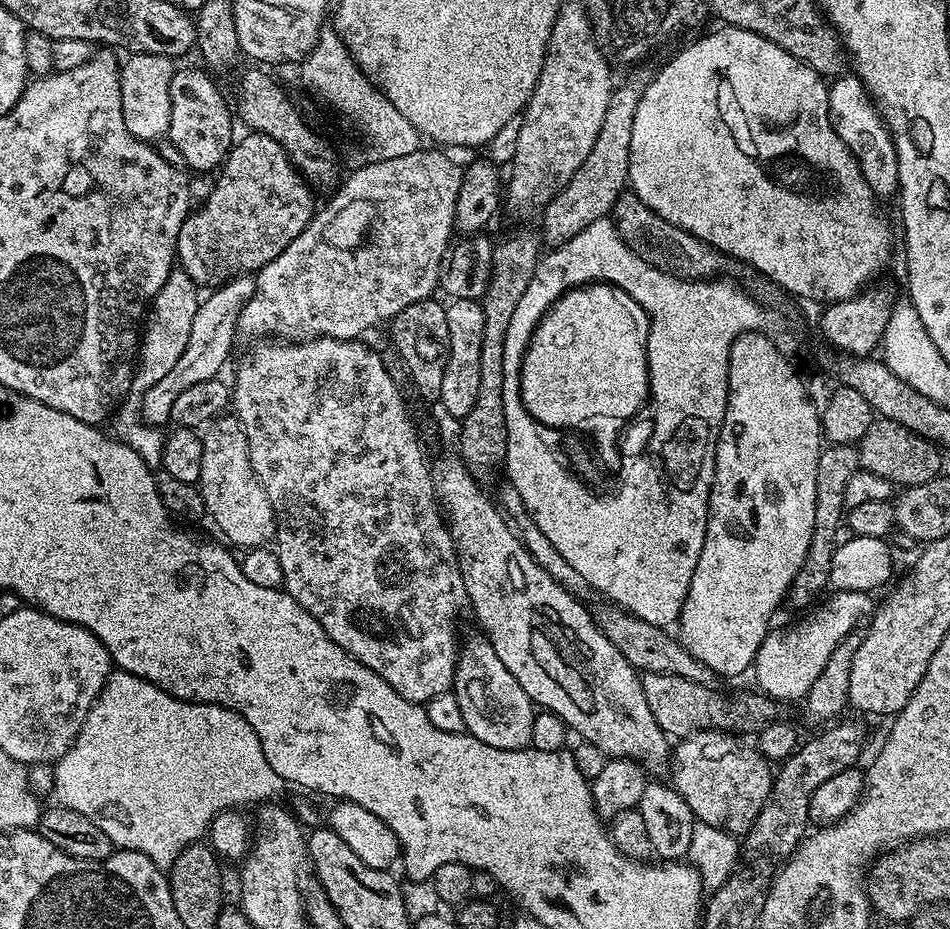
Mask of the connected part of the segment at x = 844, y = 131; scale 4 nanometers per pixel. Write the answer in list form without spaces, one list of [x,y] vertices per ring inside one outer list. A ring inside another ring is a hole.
[[[841,74],[828,84],[828,113],[838,138],[842,138],[850,154],[854,154],[872,191],[880,198],[895,197],[900,179],[898,154],[892,141],[892,133],[888,131],[888,125],[884,123],[880,111],[872,103],[872,97],[864,89],[864,84],[854,74]]]

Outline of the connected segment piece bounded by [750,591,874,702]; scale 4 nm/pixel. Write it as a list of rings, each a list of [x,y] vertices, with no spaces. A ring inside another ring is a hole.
[[[837,592],[817,610],[813,616],[804,616],[797,624],[784,628],[781,632],[769,630],[762,646],[758,646],[756,657],[752,660],[751,675],[756,675],[755,687],[765,696],[777,702],[783,700],[803,701],[808,695],[814,678],[822,674],[830,654],[851,632],[861,627],[860,619],[873,611],[873,597],[866,592]]]

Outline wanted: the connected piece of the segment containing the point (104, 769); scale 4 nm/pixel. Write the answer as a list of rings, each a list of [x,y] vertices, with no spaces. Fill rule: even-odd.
[[[113,670],[108,673],[106,682],[102,686],[102,690],[98,694],[98,698],[90,706],[90,710],[86,714],[86,718],[82,722],[82,730],[78,734],[78,738],[72,743],[72,748],[66,750],[66,754],[60,760],[56,761],[54,765],[56,773],[56,781],[52,787],[54,797],[56,796],[55,803],[61,808],[69,808],[70,810],[78,810],[78,814],[86,814],[86,818],[90,818],[90,822],[94,822],[94,826],[102,829],[102,834],[106,834],[106,838],[110,838],[110,842],[117,849],[120,850],[134,850],[146,854],[146,858],[150,858],[150,862],[154,862],[161,870],[166,870],[174,862],[174,858],[178,858],[178,854],[188,844],[197,843],[207,833],[209,824],[212,823],[212,817],[217,812],[227,812],[235,809],[237,806],[244,806],[240,804],[252,804],[251,806],[259,805],[261,802],[276,802],[281,799],[280,795],[286,791],[286,785],[282,778],[278,778],[278,774],[274,774],[273,768],[270,767],[270,762],[266,762],[266,754],[262,754],[262,742],[258,738],[258,734],[254,734],[254,726],[250,726],[250,722],[246,722],[246,718],[242,718],[235,708],[224,708],[220,704],[196,704],[192,700],[178,700],[176,697],[166,694],[158,685],[146,682],[142,678],[138,678],[129,672],[122,672]]]

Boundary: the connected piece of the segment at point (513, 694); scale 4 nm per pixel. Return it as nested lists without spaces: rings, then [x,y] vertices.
[[[483,635],[463,641],[456,661],[451,691],[462,706],[464,727],[469,736],[502,750],[527,748],[532,742],[532,723],[536,717],[532,699],[518,686],[514,674],[502,666],[502,658],[494,654],[494,646]]]

